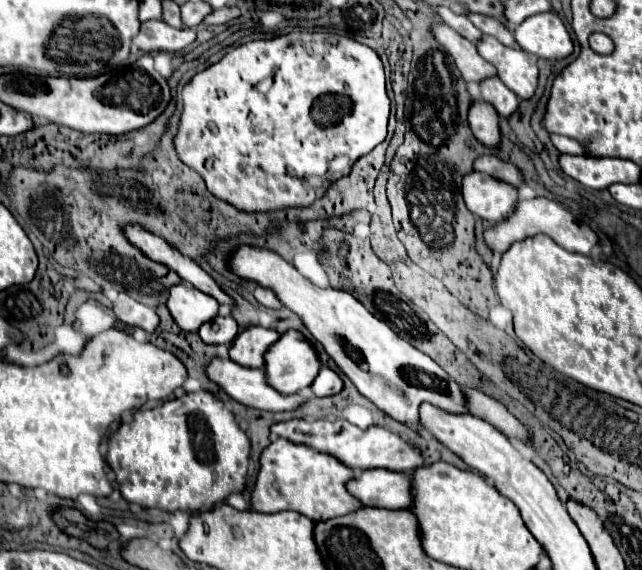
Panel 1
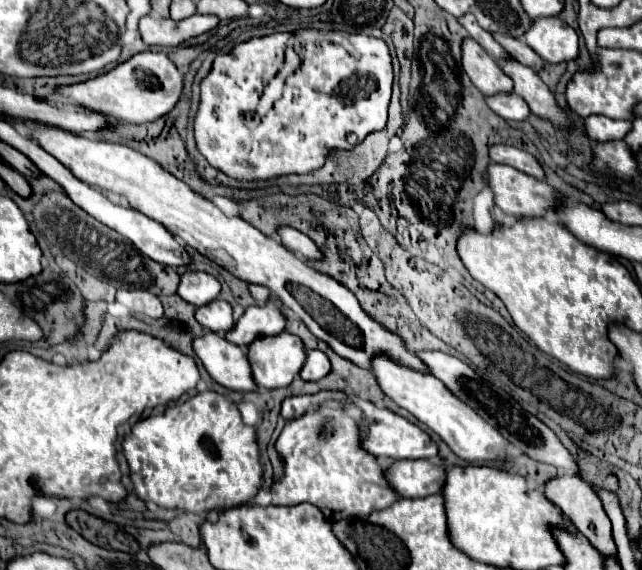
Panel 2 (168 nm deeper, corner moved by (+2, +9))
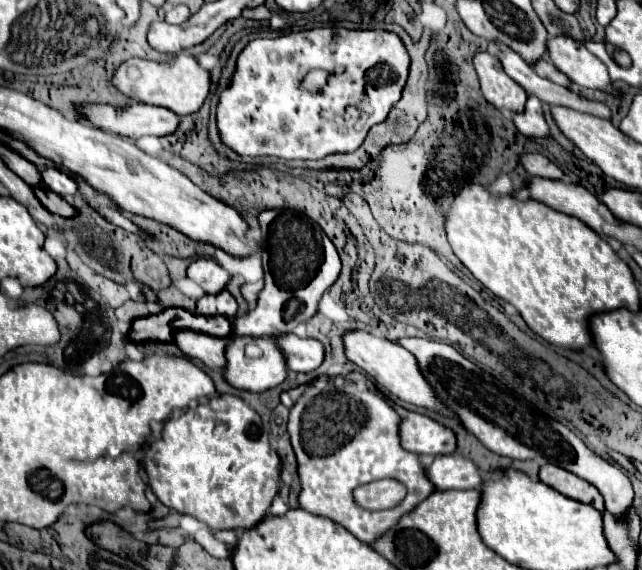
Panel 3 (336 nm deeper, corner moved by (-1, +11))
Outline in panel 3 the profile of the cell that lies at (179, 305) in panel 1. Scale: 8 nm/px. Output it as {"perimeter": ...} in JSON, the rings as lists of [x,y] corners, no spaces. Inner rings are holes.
{"perimeter":[[[212,258],[194,260],[188,268],[188,278],[198,282],[208,294],[218,294],[230,282],[230,274]]]}

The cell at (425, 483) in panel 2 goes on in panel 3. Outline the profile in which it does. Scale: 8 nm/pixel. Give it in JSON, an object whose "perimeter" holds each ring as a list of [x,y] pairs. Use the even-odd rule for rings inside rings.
{"perimeter":[[[462,454],[436,456],[434,462],[426,466],[426,474],[438,490],[468,490],[480,488],[482,484],[478,466]]]}

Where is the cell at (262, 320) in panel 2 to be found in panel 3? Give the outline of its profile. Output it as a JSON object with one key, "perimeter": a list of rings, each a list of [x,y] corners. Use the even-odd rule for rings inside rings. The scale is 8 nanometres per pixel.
{"perimeter":[[[270,208],[258,214],[258,222],[266,228],[262,244],[262,266],[264,266],[264,288],[258,304],[244,318],[234,318],[236,336],[280,336],[292,332],[300,322],[310,320],[322,294],[340,276],[340,256],[332,240],[324,230],[306,214],[286,208]]]}

